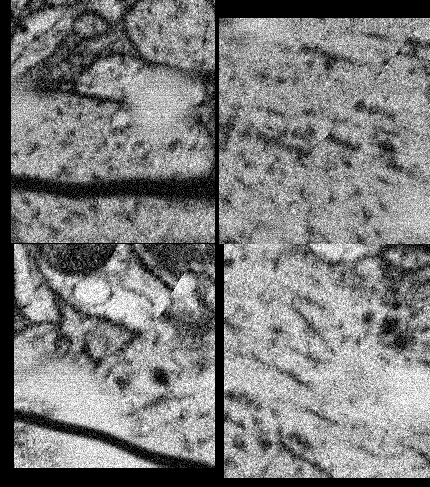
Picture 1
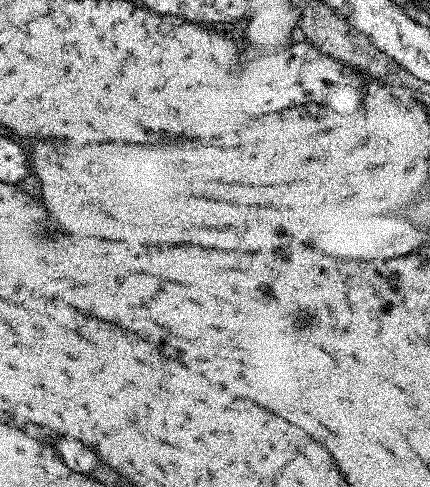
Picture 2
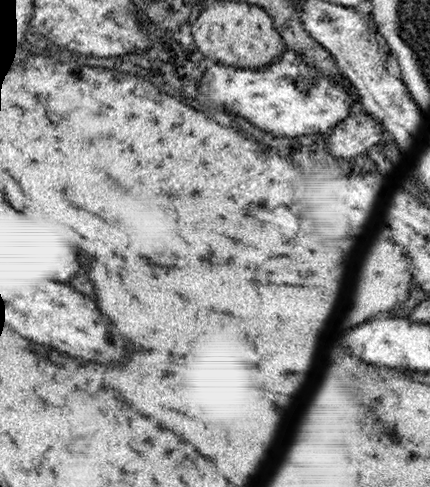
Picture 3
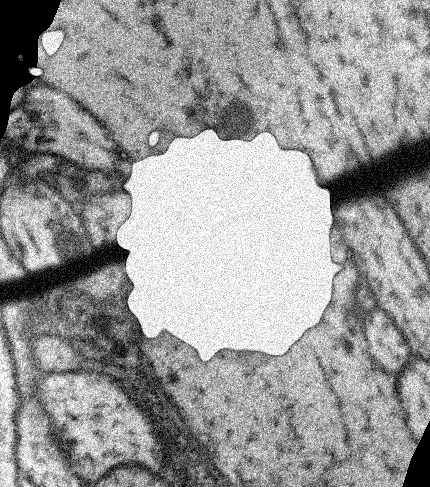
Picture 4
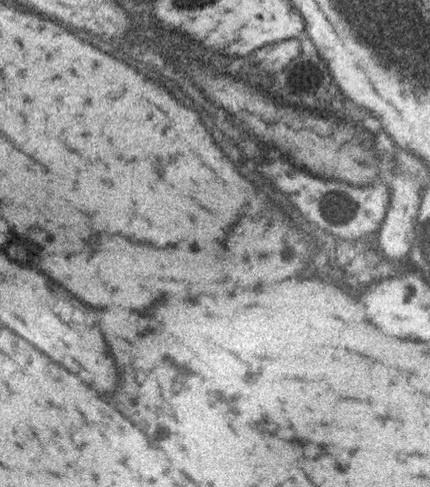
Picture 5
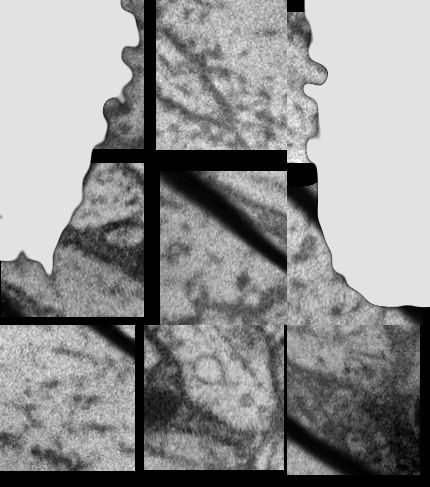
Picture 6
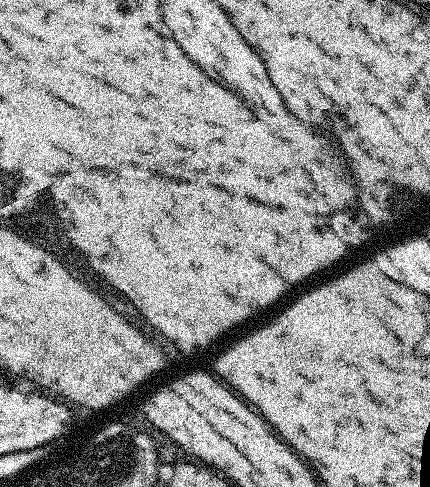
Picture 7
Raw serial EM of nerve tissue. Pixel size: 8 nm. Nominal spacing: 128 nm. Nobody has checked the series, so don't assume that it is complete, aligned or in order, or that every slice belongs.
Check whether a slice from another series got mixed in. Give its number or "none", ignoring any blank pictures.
none

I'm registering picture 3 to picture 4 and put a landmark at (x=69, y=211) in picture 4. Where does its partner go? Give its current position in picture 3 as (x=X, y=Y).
(x=400, y=269)

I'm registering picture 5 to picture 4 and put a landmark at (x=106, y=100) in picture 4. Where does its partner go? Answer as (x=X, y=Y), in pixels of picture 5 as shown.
(x=366, y=355)

